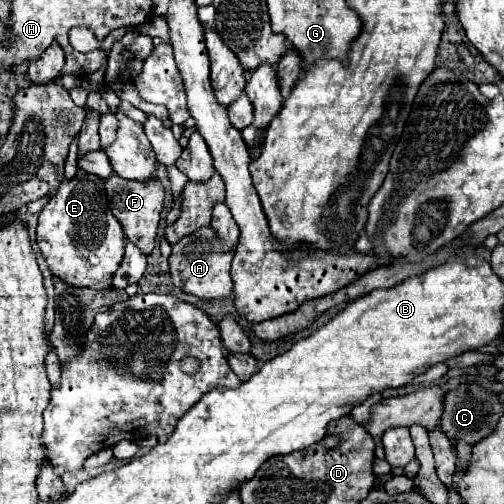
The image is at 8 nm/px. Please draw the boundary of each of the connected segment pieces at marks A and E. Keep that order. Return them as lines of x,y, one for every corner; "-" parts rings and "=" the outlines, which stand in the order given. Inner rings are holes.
201,228
193,236
185,236
177,244
173,244
173,252
169,256
169,276
171,284
187,294
193,294
197,298
229,298
229,292
233,290
231,282
231,260
233,252
223,252
221,242
213,228
=
83,170
73,180
63,180
57,196
39,214
37,244
53,276
77,288
111,288
113,276
123,260
125,236
121,224
107,208
103,180

